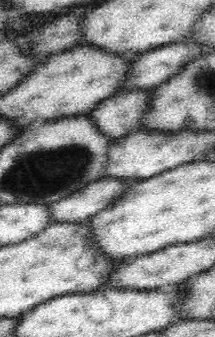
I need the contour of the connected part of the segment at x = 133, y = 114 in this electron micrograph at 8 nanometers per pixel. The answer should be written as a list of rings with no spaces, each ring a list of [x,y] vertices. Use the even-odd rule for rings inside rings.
[[[148,90],[122,91],[110,99],[104,99],[90,113],[90,118],[100,132],[112,139],[124,138],[139,131],[144,113],[150,107]]]

